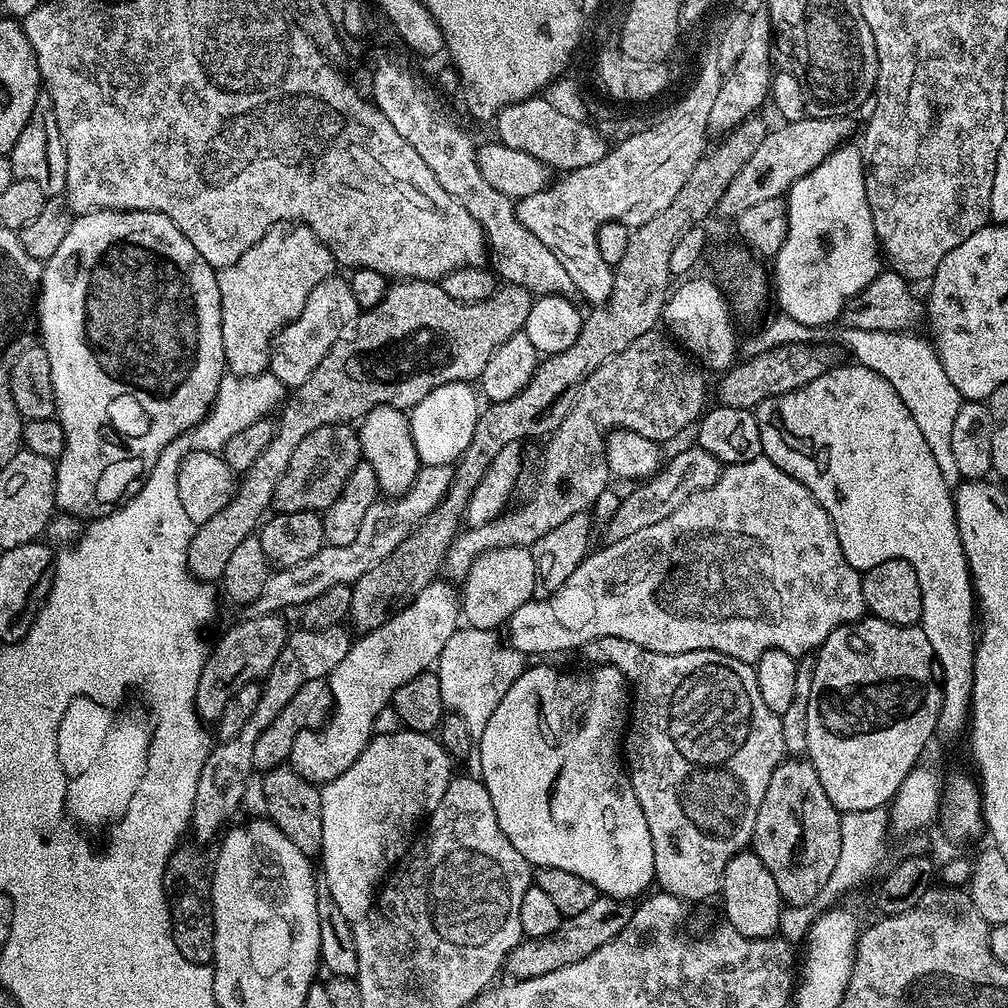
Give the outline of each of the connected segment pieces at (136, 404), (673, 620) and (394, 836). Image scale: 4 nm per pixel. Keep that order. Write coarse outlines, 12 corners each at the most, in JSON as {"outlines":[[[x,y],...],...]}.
{"outlines":[[[77,215],[38,340],[56,507],[137,499],[226,374],[217,269]],[[763,454],[589,551],[506,640],[804,658],[866,612]],[[373,735],[320,788],[322,878],[371,910],[454,775],[435,735]]]}

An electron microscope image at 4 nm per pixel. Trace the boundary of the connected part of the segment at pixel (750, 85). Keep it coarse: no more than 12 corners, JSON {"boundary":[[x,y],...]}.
{"boundary":[[752,12],[738,62],[723,73],[708,132],[723,134],[770,96],[774,37]]}

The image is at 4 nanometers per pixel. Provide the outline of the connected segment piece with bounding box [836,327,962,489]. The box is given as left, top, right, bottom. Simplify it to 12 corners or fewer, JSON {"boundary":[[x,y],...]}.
{"boundary":[[841,327],[855,363],[882,374],[946,486],[962,477],[950,434],[962,397],[911,331]]}

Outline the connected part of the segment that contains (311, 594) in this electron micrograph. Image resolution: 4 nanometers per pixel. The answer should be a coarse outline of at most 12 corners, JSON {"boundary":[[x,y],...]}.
{"boundary":[[451,464],[423,465],[366,510],[354,542],[269,571],[251,615],[299,609],[355,584],[446,494]]}

